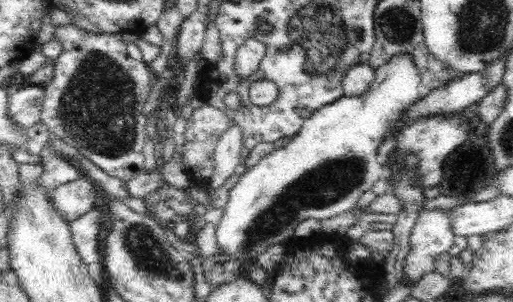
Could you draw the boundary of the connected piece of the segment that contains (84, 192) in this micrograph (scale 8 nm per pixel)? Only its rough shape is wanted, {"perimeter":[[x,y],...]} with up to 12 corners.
{"perimeter":[[84,176],[50,194],[70,224],[97,204],[96,184]]}

